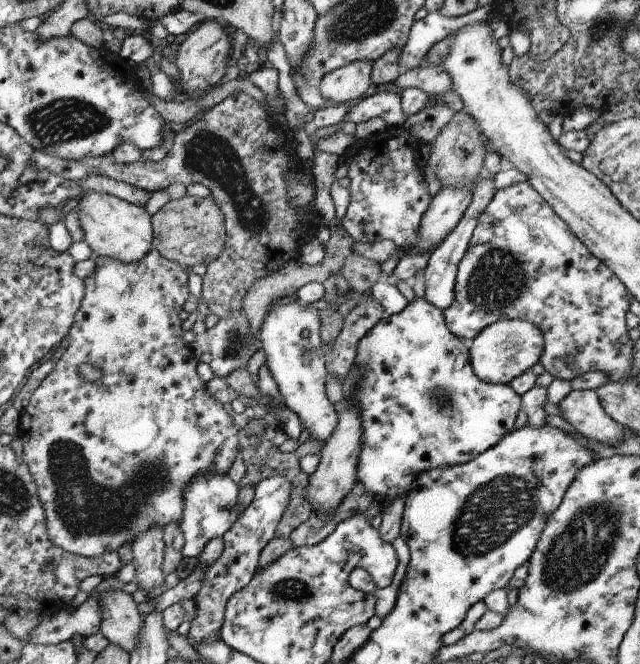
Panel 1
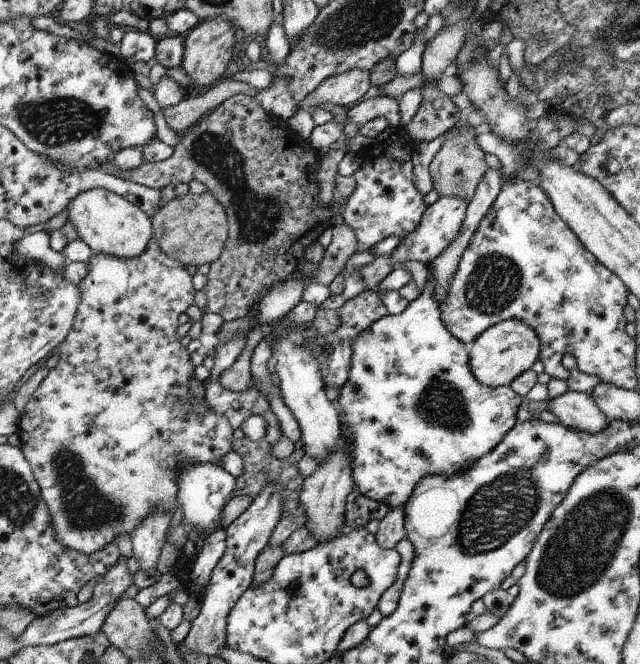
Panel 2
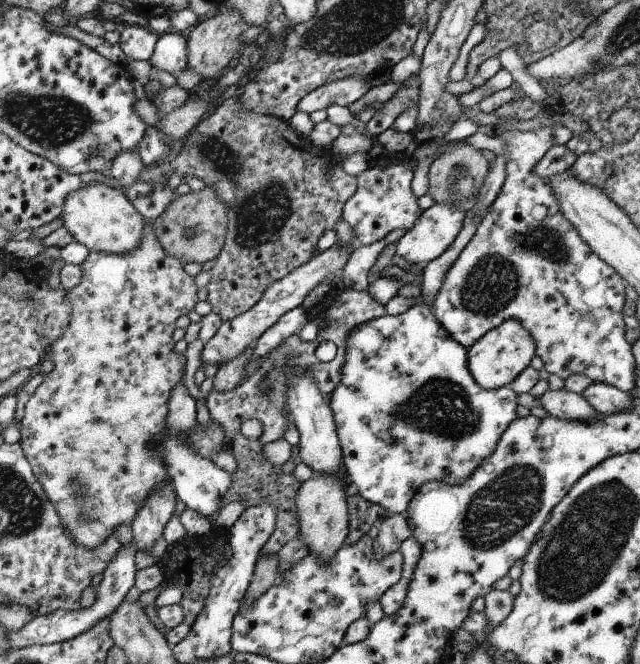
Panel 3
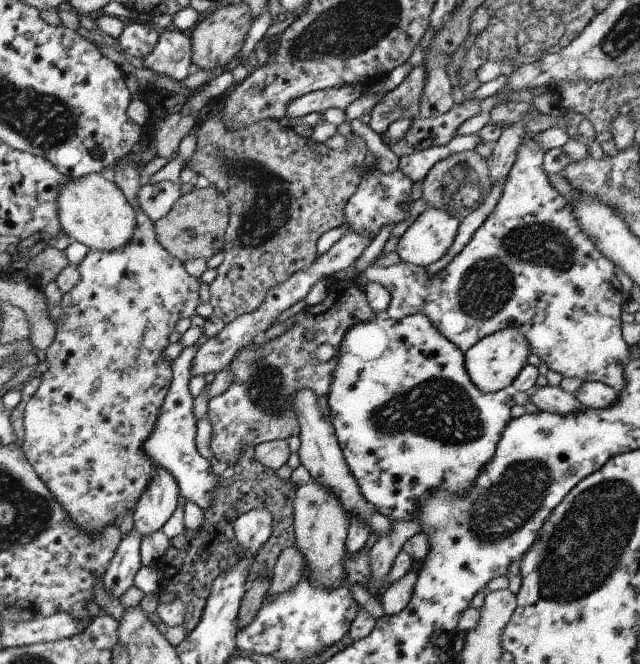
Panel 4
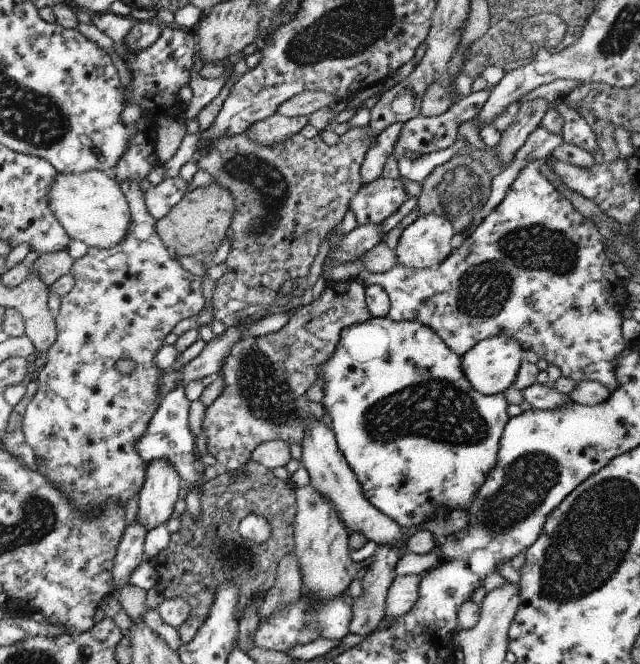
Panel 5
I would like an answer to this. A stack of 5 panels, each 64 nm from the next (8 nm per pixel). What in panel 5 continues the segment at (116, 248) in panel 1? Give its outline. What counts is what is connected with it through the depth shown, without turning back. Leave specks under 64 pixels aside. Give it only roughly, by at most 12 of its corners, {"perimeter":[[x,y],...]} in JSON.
{"perimeter":[[101,170],[57,172],[48,190],[71,239],[112,248],[130,205]]}

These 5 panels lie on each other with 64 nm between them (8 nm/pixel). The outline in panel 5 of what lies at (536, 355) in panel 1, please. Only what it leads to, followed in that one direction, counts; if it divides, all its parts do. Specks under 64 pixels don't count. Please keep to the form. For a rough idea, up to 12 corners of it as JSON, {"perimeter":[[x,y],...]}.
{"perimeter":[[499,334],[462,356],[468,382],[485,395],[516,380],[525,352]]}

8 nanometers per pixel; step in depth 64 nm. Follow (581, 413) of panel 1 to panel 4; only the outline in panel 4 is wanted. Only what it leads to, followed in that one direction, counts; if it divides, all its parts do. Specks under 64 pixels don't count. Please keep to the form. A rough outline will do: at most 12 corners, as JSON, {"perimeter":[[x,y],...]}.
{"perimeter":[[549,384],[527,392],[540,411],[572,414],[583,408],[573,394]]}

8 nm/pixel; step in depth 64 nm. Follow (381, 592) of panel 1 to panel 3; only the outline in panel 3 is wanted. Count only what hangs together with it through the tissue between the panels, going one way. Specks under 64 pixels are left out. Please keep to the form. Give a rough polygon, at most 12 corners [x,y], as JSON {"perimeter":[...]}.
{"perimeter":[[412,536],[398,551],[404,558],[402,576],[379,598],[386,616],[404,604],[408,584],[423,556]]}

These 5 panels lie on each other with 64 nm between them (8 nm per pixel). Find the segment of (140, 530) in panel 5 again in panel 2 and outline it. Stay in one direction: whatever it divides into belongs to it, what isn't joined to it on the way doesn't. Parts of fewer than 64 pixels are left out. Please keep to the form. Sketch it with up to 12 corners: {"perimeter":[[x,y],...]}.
{"perimeter":[[121,556],[88,602],[37,616],[19,648],[96,634],[134,584]]}

